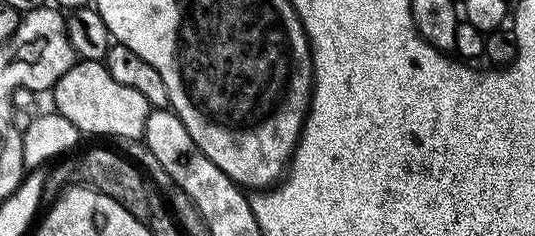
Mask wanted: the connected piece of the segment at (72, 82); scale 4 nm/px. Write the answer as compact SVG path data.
M78 60L66 73L53 81L54 104L59 116L68 118L79 133L90 136L119 136L122 140L143 139L146 123L152 111L144 94L116 82L101 60Z

